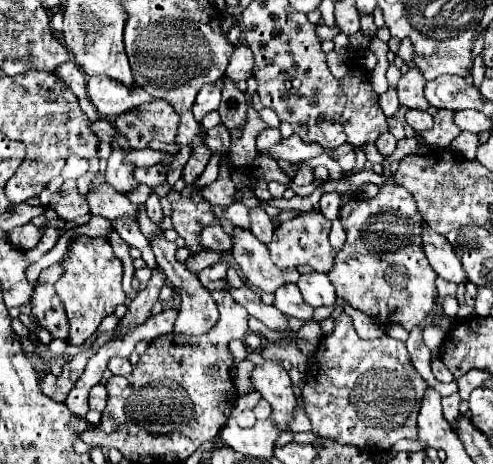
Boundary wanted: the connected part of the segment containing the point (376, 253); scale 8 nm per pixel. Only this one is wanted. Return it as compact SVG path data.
M385 184L375 198L351 198L341 206L341 222L347 232L347 242L335 254L335 264L329 272L337 296L383 324L399 322L405 330L417 326L433 312L437 274L423 256L423 220L411 192L401 186Z

